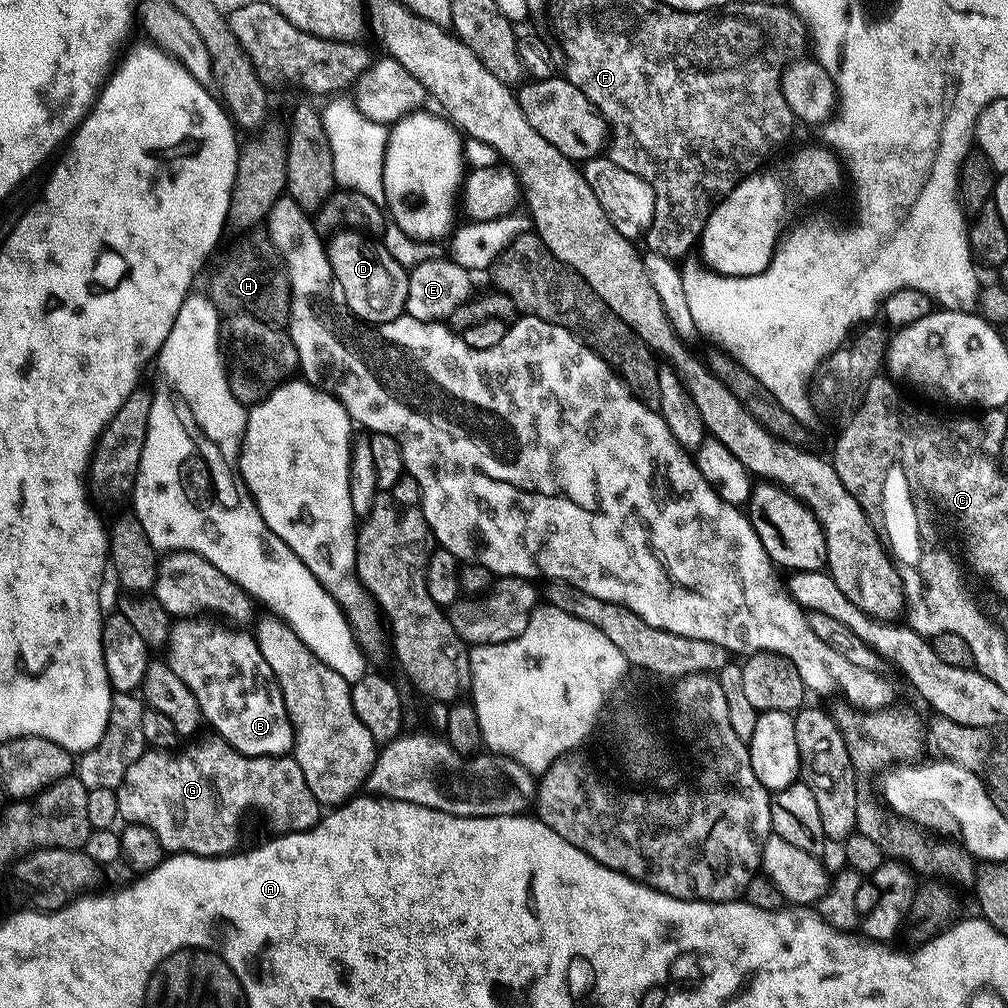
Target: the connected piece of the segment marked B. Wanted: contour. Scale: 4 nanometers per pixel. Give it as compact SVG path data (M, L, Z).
M194 618L173 623L167 664L190 686L205 721L216 727L223 743L247 756L286 756L293 751L292 720L284 703L282 686L262 658L255 639L222 628L211 628Z

